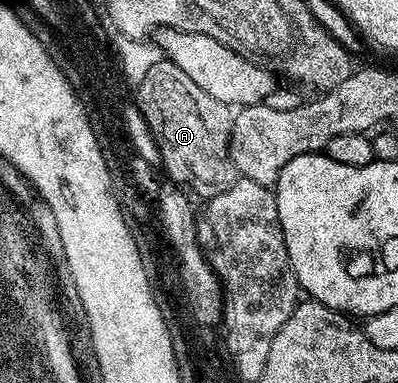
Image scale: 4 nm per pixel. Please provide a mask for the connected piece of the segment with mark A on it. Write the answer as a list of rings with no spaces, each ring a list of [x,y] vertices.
[[[157,61],[136,84],[135,100],[161,153],[164,172],[173,183],[190,187],[202,201],[227,191],[239,178],[229,155],[229,138],[234,112],[230,104],[215,101],[211,93],[199,89],[179,65]]]

